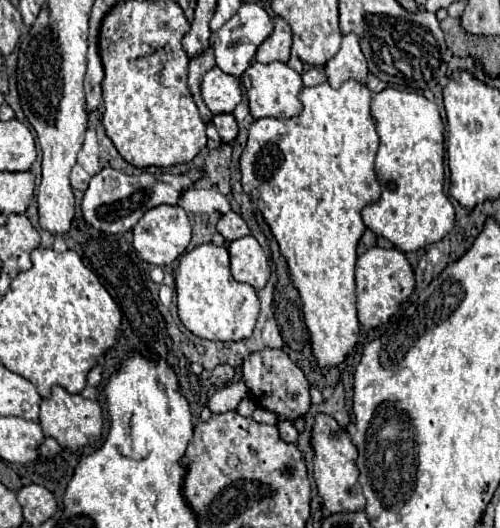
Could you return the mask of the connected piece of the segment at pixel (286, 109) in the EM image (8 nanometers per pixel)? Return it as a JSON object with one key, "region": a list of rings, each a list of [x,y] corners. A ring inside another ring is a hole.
{"region":[[[254,61],[246,69],[246,73],[240,77],[240,81],[246,89],[246,95],[250,101],[250,113],[254,115],[254,119],[260,119],[260,117],[290,119],[302,111],[302,103],[298,101],[298,91],[302,89],[302,79],[294,69],[290,69],[282,61],[272,61],[266,65]]]}

